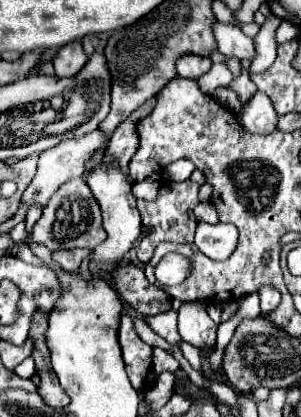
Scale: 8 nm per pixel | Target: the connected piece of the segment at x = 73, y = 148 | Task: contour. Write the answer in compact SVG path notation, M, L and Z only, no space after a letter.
M94 130L94 132L84 134L84 136L80 136L80 138L64 140L64 142L60 142L58 146L54 146L54 148L50 148L50 150L44 150L44 152L40 154L40 158L38 158L38 172L36 172L32 184L30 184L30 186L24 190L24 194L22 194L22 202L24 202L28 208L30 208L32 204L44 208L44 206L48 204L48 200L52 198L52 194L54 194L64 182L68 182L68 180L72 180L72 178L80 178L80 176L84 174L86 162L92 158L92 154L94 154L102 144L106 144L106 136L104 136L100 130Z

